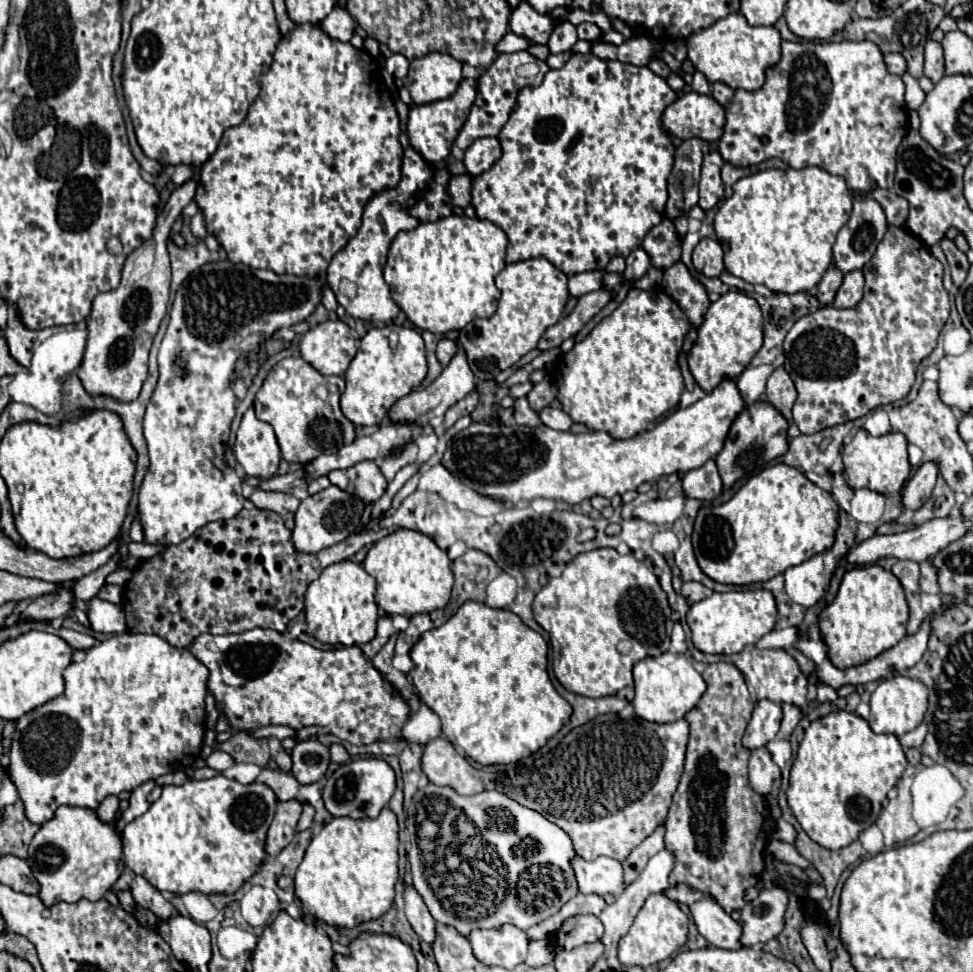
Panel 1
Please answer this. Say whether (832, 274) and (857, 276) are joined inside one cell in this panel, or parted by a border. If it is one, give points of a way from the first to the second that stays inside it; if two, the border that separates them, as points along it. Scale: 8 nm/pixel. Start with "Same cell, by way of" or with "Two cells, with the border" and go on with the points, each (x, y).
Two cells, with the border (830, 306), (839, 287), (841, 287), (844, 273)

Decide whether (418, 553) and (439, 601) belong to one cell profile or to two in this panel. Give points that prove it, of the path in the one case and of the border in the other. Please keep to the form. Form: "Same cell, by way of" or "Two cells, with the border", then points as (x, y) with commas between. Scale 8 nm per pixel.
Same cell, by way of (418, 579)

